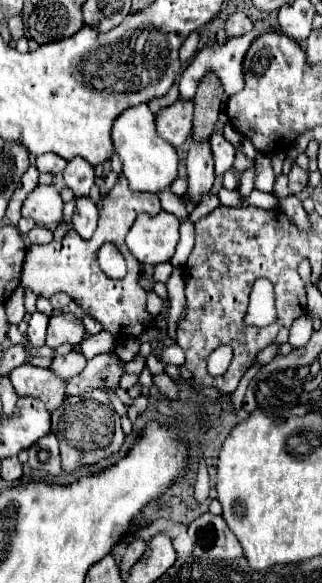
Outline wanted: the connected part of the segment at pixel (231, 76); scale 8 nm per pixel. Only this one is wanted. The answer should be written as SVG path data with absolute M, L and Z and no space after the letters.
M252 30L252 32L244 34L244 36L238 36L238 38L228 40L224 46L220 46L218 42L214 42L214 44L208 44L202 52L198 52L196 58L194 58L194 60L186 66L186 70L182 72L182 78L180 78L180 82L178 82L180 100L192 100L194 94L196 94L196 88L198 88L198 84L200 84L200 80L202 80L202 76L204 76L206 72L210 72L210 70L214 70L214 72L220 76L226 96L234 96L236 92L240 92L240 90L244 88L242 62L244 62L244 56L246 56L250 44L252 44L256 38L258 38L258 32Z

